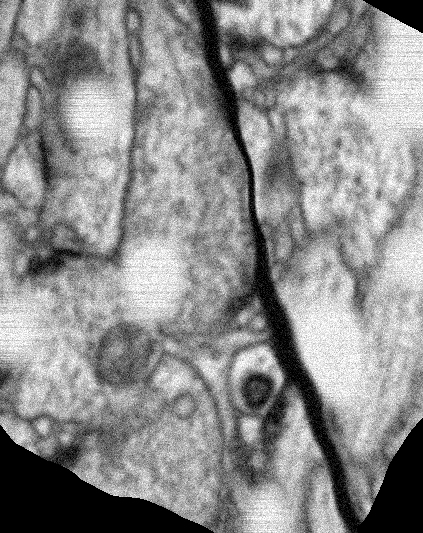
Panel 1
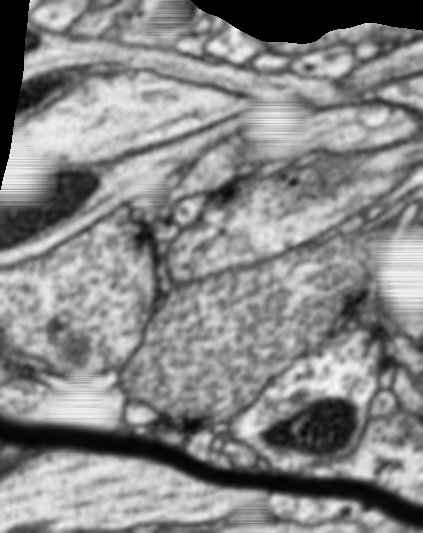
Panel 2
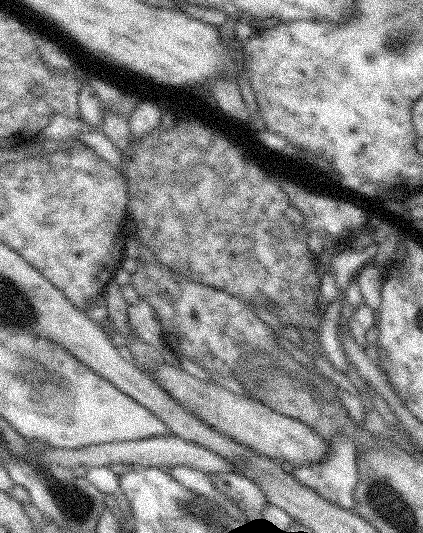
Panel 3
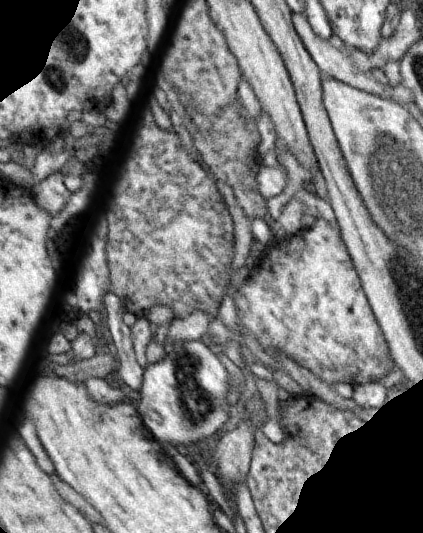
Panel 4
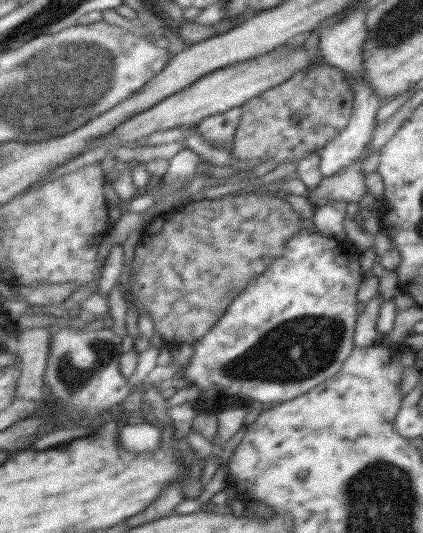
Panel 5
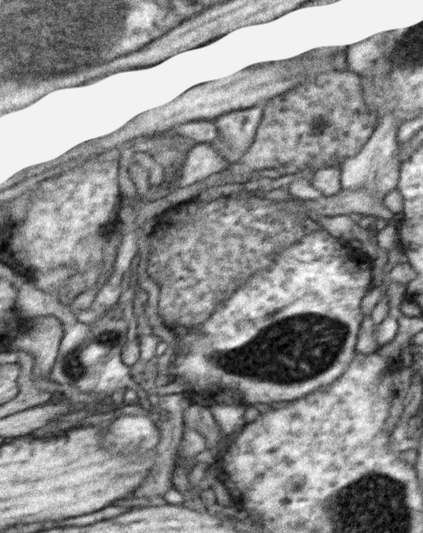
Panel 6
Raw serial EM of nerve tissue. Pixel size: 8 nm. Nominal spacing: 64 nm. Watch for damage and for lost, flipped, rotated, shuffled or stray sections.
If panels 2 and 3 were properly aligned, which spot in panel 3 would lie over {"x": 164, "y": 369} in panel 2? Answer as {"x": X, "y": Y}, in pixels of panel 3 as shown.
{"x": 157, "y": 166}

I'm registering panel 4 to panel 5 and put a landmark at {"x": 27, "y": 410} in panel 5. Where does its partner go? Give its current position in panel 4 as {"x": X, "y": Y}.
{"x": 227, "y": 461}

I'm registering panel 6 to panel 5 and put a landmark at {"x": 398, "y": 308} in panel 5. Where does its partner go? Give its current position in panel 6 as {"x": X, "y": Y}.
{"x": 403, "y": 316}

